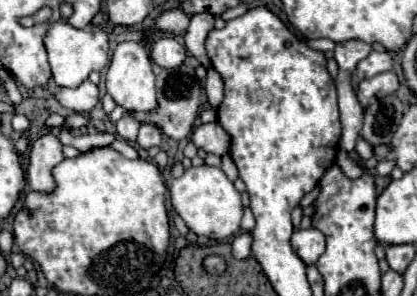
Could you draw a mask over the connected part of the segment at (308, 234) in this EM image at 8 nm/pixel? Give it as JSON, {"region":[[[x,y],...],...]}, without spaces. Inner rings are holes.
{"region":[[[297,229],[291,237],[291,245],[293,251],[307,263],[315,263],[317,257],[321,257],[321,253],[325,251],[325,235],[319,229]]]}

